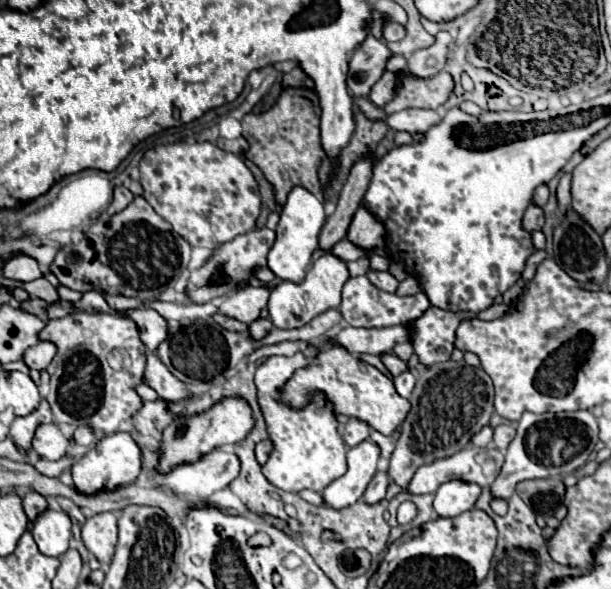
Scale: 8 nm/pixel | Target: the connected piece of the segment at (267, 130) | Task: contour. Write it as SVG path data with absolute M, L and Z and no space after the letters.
M285 88L275 102L273 108L261 114L245 114L243 116L243 138L249 142L249 150L245 154L247 160L259 166L265 178L275 188L275 198L279 204L285 202L287 194L295 186L305 186L311 194L321 198L321 182L317 176L319 164L325 158L319 140L319 122L321 108L315 90L307 88Z

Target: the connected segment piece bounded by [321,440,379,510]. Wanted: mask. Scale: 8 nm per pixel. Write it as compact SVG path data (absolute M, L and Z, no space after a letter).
M365 440L347 452L347 466L349 470L333 480L327 488L323 488L321 498L323 504L329 508L347 508L361 500L369 480L377 472L377 462L379 462L379 448L371 442Z

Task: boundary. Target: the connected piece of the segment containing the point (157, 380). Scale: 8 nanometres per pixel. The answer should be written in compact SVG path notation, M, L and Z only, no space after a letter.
M157 354L147 356L147 368L145 368L145 384L151 384L151 388L169 404L191 398L193 394L187 390L187 386L177 380L167 366L157 358Z

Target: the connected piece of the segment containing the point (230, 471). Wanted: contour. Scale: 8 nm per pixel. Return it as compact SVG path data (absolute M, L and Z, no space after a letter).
M139 446L141 448L141 462L143 462L143 468L147 472L149 478L155 480L157 486L161 486L163 490L169 490L173 494L179 494L179 496L185 496L185 498L209 498L213 492L225 488L239 472L239 460L237 456L229 450L229 448L217 448L209 454L203 454L199 456L195 462L183 462L183 464L177 464L173 466L167 474L159 472L159 458L161 458L161 448L147 448L147 446Z

